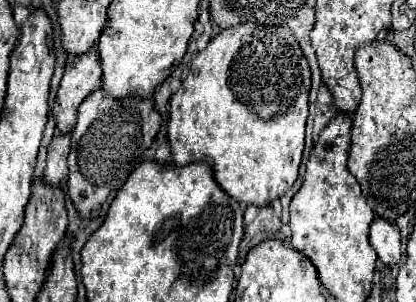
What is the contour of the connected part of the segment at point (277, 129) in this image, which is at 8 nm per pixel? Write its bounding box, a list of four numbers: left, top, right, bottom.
[167,19,311,205]

